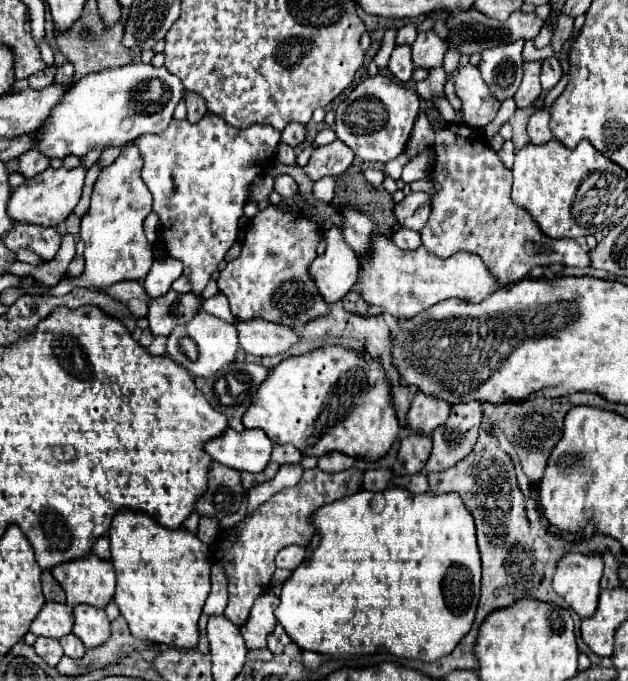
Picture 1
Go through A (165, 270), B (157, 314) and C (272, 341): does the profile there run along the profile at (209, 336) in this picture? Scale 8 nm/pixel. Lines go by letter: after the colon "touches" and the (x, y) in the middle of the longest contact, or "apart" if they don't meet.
A: apart
B: touches (184, 323)
C: touches (237, 334)

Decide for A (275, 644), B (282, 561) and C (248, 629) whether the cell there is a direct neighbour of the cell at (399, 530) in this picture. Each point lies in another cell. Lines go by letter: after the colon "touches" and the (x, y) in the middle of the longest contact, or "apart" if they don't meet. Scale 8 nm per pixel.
A: touches (284, 630)
B: touches (302, 561)
C: touches (275, 610)

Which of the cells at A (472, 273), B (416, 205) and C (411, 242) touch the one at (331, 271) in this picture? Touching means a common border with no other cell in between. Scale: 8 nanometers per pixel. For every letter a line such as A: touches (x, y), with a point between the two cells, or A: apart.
A: touches (356, 276)
B: apart
C: apart

